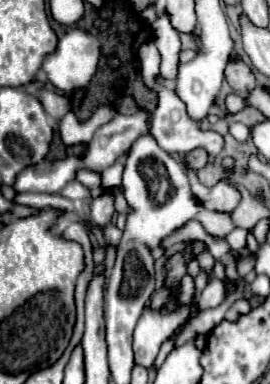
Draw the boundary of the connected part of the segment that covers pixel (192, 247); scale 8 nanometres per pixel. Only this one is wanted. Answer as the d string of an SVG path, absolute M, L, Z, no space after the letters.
M189 239L185 241L185 247L173 255L167 255L163 259L163 267L165 267L165 279L163 279L163 287L169 289L169 301L175 305L175 311L181 309L179 303L179 293L181 293L181 279L185 275L191 275L193 279L201 273L199 267L199 255L209 251L205 241L199 239Z

